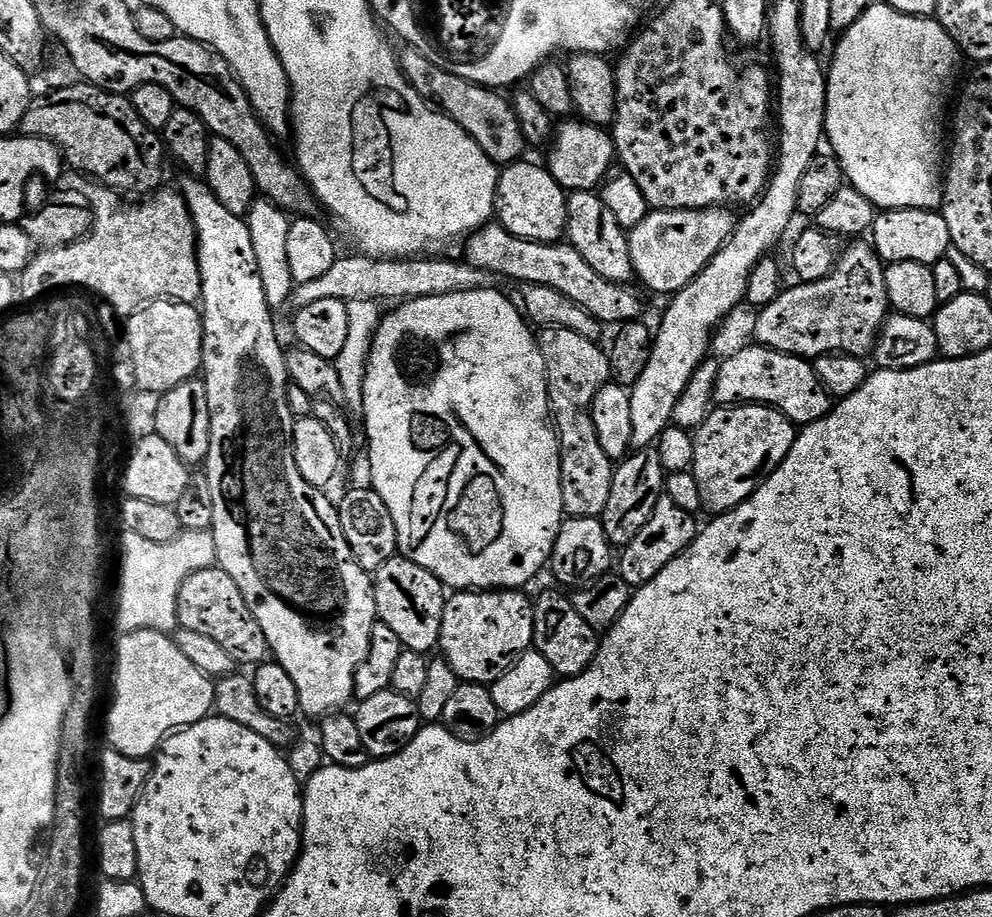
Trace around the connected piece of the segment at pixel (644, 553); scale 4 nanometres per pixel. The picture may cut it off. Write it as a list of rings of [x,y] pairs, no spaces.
[[[661,496],[658,506],[654,506],[654,514],[650,514],[650,522],[646,522],[646,526],[638,530],[634,542],[619,553],[618,575],[634,590],[658,578],[658,574],[662,574],[662,570],[670,566],[674,558],[681,556],[695,542],[698,535],[696,519],[693,513],[681,510],[676,503],[670,502],[668,496]]]

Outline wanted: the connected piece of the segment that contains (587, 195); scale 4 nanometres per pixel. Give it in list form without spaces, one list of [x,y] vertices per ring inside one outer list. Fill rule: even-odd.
[[[595,191],[574,192],[568,196],[568,227],[566,229],[567,243],[572,245],[602,278],[615,284],[628,284],[633,279],[632,259],[628,245],[628,232],[620,225],[618,218],[606,206],[603,195]]]

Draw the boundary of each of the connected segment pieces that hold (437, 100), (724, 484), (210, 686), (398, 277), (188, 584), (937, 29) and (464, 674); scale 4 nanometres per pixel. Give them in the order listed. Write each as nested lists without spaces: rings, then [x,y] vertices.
[[[411,46],[399,53],[400,70],[408,79],[408,85],[415,90],[423,100],[431,102],[444,115],[449,116],[455,124],[462,126],[478,146],[497,166],[515,164],[526,151],[522,126],[518,126],[518,118],[514,114],[509,97],[499,91],[483,88],[481,84],[471,84],[468,80],[458,78],[444,69],[440,69]]]
[[[737,404],[717,407],[706,422],[694,432],[694,462],[690,469],[692,477],[698,482],[698,491],[702,493],[702,502],[712,514],[723,514],[736,508],[743,500],[756,493],[761,483],[790,454],[798,432],[792,421],[781,412],[769,408],[767,404]]]
[[[138,630],[130,632],[119,637],[120,645],[116,648],[116,689],[112,692],[112,709],[108,712],[108,740],[113,749],[127,756],[139,756],[148,758],[159,749],[165,739],[172,735],[173,732],[181,728],[189,728],[192,724],[205,720],[213,711],[216,703],[216,685],[206,674],[202,674],[202,670],[198,670],[198,666],[194,666],[194,662],[188,661],[182,650],[178,650],[175,639],[171,635],[155,632],[154,630]]]
[[[355,254],[356,256],[341,255],[322,274],[322,278],[314,278],[311,282],[297,284],[292,290],[290,301],[293,309],[299,310],[306,306],[311,306],[313,302],[322,302],[326,298],[338,298],[345,302],[355,302],[358,300],[371,300],[373,302],[385,302],[384,300],[396,300],[392,302],[403,302],[405,300],[417,300],[423,296],[445,296],[451,292],[465,292],[466,290],[482,290],[483,288],[496,288],[498,277],[490,270],[482,270],[476,266],[470,266],[467,261],[460,259],[456,262],[452,260],[440,260],[444,258],[409,258],[407,260],[377,260],[372,256]]]
[[[218,566],[198,570],[182,582],[176,602],[176,619],[180,628],[206,634],[206,638],[218,642],[218,646],[222,646],[237,665],[259,666],[269,659],[266,634],[262,634],[262,626],[258,626],[254,614],[250,614],[250,606],[246,606],[246,598],[242,598],[238,582]]]
[[[873,2],[870,7],[839,37],[836,44],[836,53],[832,56],[832,68],[827,69],[828,78],[828,105],[826,106],[826,122],[824,130],[827,143],[832,143],[831,151],[834,153],[840,165],[844,168],[844,175],[851,187],[857,188],[877,209],[889,208],[930,208],[939,209],[944,202],[944,186],[942,183],[942,169],[946,164],[946,144],[944,140],[944,111],[948,108],[948,99],[957,91],[956,67],[962,61],[962,53],[956,47],[950,34],[944,32],[939,20],[935,18],[921,18],[919,16],[907,16],[898,10],[894,10],[886,2]]]
[[[460,590],[449,595],[444,601],[442,630],[440,631],[439,651],[442,659],[454,670],[460,681],[466,684],[487,684],[502,678],[506,670],[522,655],[533,647],[534,610],[533,601],[524,597],[520,590]]]

